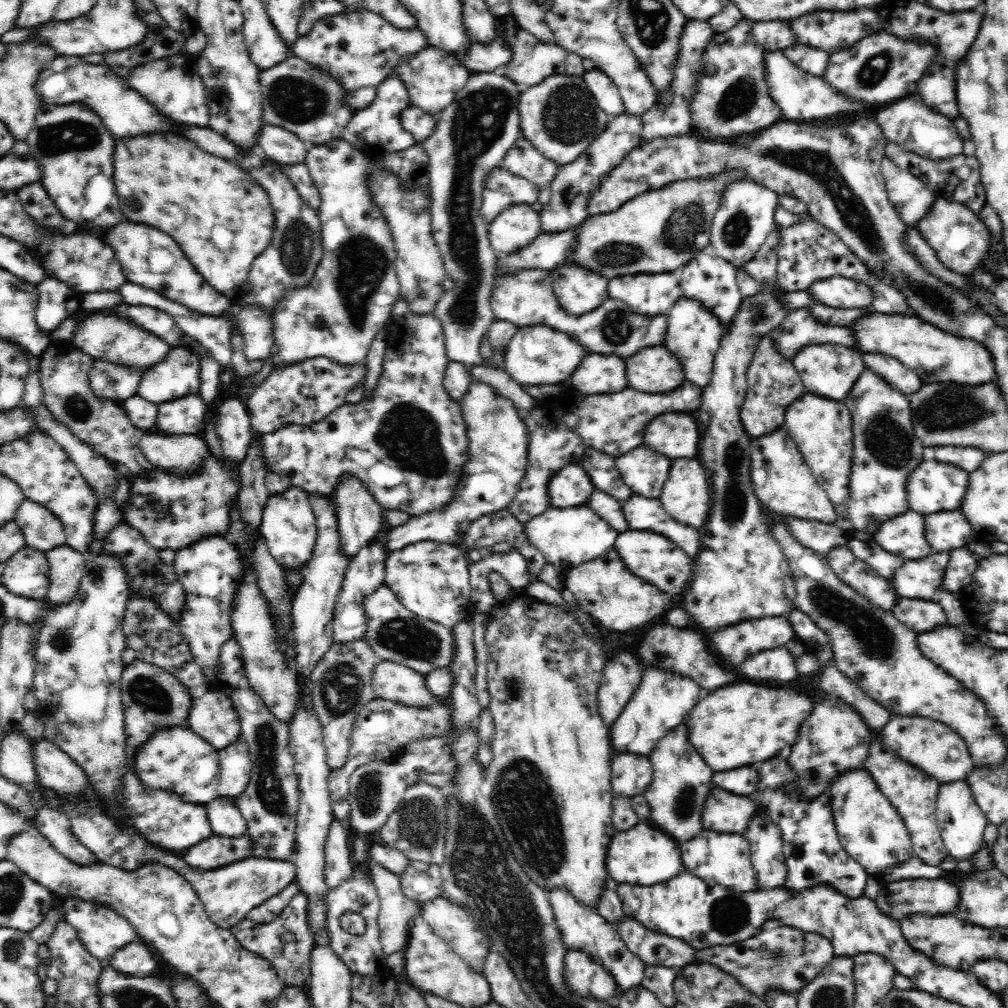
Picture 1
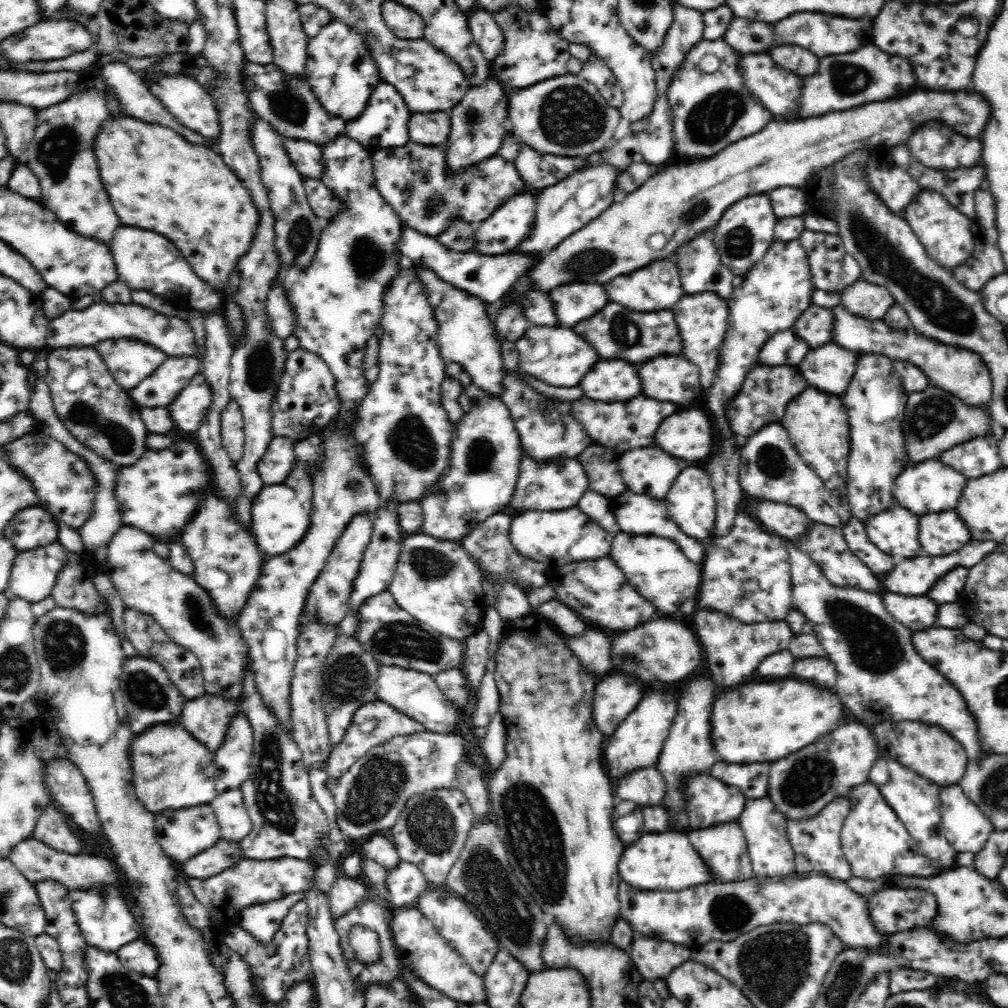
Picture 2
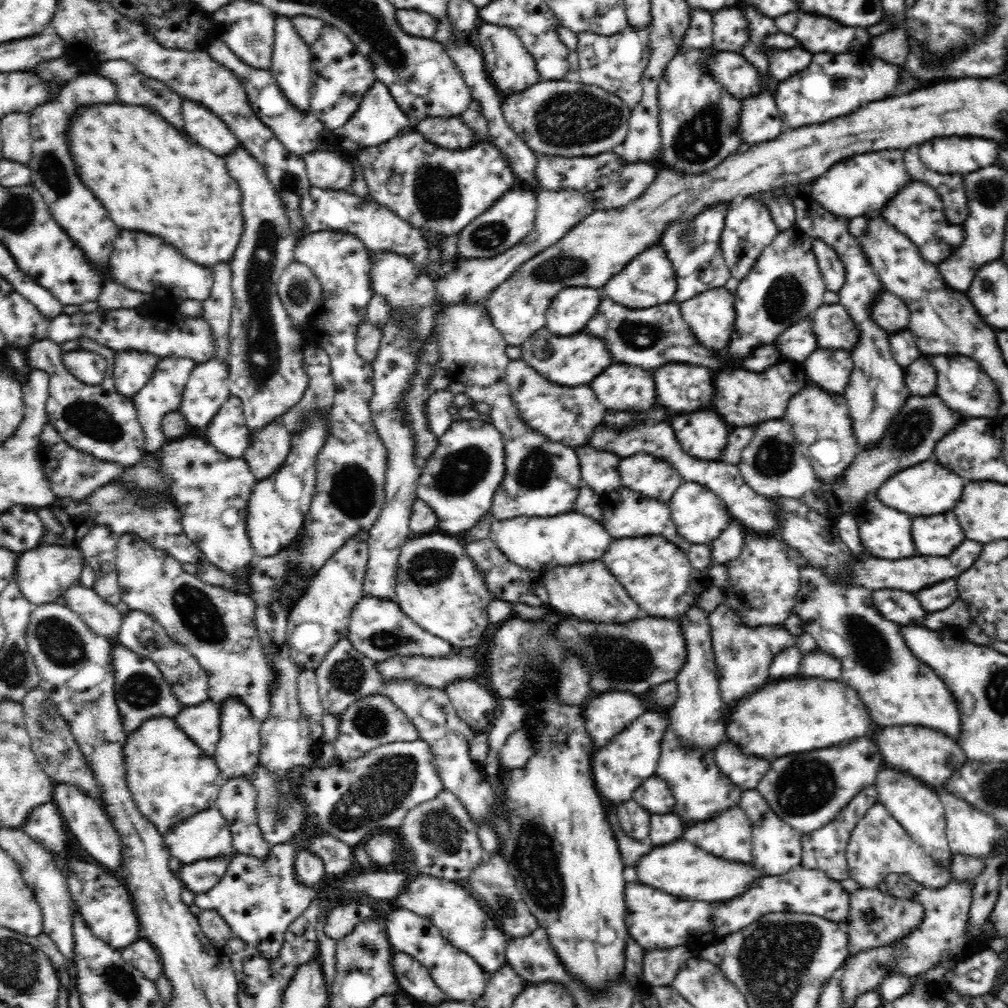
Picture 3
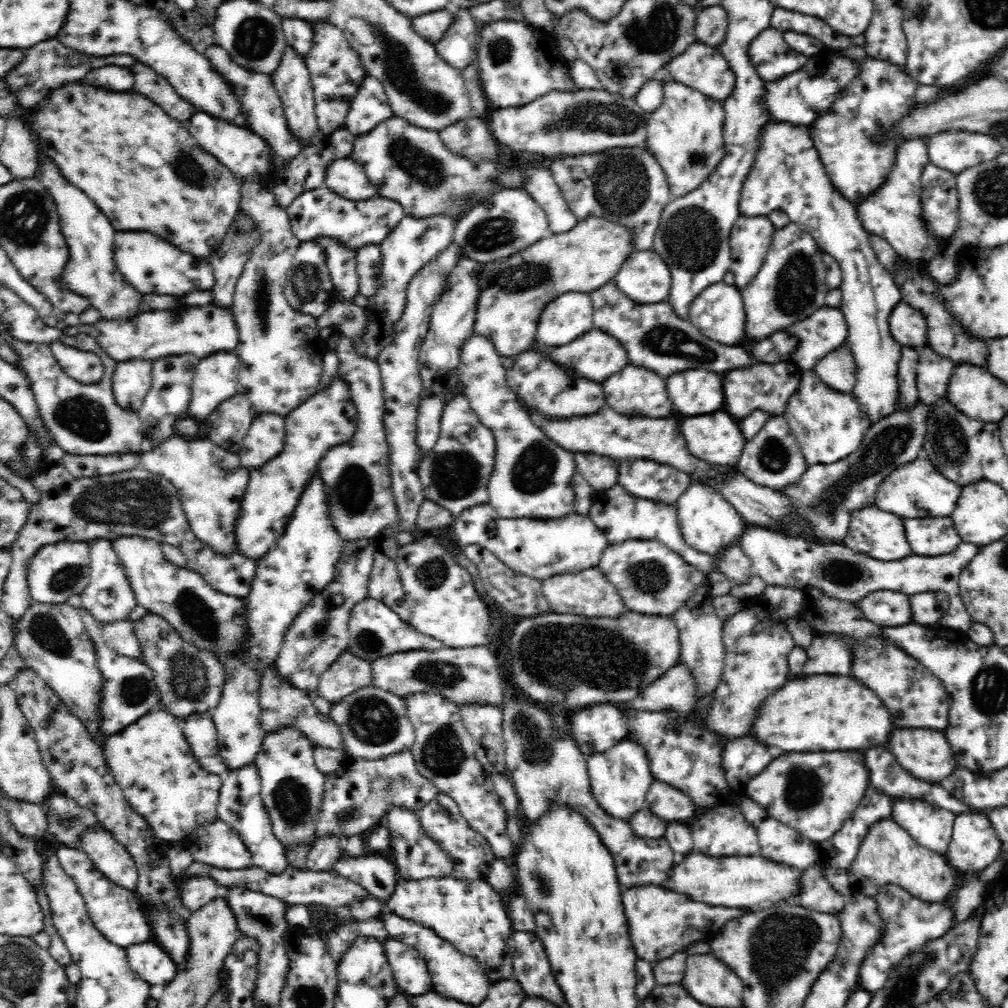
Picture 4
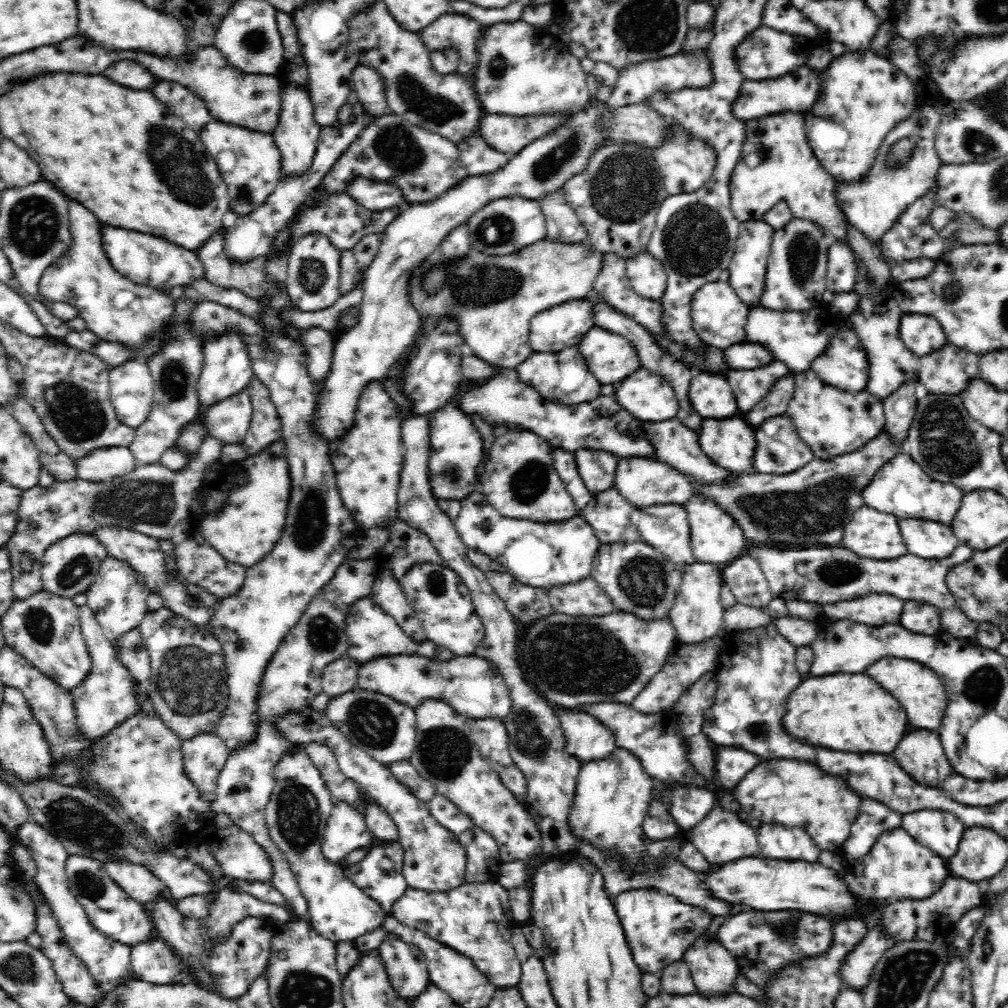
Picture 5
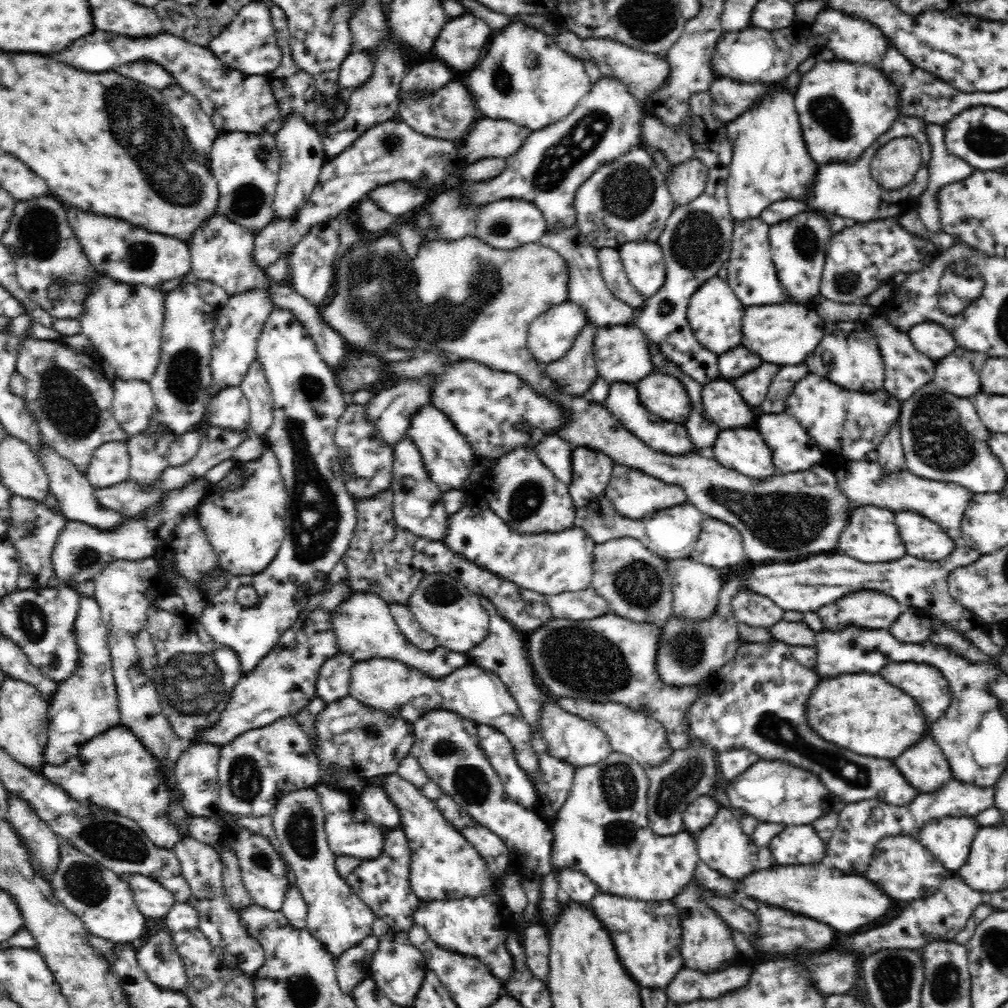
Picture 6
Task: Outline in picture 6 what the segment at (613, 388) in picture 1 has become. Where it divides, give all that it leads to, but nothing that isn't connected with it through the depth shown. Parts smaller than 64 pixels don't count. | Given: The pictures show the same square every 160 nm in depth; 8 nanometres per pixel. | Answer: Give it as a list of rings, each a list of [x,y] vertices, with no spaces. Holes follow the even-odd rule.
[[[654,372],[636,383],[636,387],[640,393],[640,403],[646,410],[685,426],[692,410],[692,399],[681,380]]]

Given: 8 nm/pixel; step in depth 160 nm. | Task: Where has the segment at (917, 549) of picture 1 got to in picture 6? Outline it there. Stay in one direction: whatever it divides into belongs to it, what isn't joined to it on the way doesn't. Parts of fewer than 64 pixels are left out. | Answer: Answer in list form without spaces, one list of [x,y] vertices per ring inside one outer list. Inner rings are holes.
[[[873,505],[859,507],[850,518],[847,527],[840,532],[834,552],[846,554],[868,564],[902,558],[906,555],[906,549],[895,523],[894,511]]]

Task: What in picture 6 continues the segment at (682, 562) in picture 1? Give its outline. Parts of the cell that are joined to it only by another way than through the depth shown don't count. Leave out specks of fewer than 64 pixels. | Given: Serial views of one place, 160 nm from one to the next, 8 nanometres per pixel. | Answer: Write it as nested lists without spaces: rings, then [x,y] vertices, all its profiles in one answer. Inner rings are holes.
[[[632,536],[595,543],[593,553],[591,587],[606,600],[610,612],[634,622],[653,624],[672,616],[672,581],[666,571],[667,559],[650,552]]]

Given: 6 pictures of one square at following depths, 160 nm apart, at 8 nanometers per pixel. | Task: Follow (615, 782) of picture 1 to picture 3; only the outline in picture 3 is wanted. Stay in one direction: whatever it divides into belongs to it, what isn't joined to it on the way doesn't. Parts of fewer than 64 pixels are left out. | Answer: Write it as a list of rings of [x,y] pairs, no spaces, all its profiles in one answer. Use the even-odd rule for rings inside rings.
[[[657,774],[647,778],[634,792],[634,801],[650,814],[672,814],[676,799],[669,784]]]

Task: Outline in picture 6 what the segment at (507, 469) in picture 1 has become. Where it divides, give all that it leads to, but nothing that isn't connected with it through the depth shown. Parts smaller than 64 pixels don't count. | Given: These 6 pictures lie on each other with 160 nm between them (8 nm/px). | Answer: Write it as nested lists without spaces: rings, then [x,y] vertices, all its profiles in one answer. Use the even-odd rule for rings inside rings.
[[[430,403],[418,408],[414,412],[414,416],[410,418],[406,437],[410,443],[414,443],[418,447],[426,473],[434,481],[434,484],[438,485],[440,492],[462,489],[464,481],[468,480],[472,474],[477,457],[472,447],[468,445],[466,437],[462,433],[458,433],[458,429],[454,427],[454,423],[448,419],[446,414]]]

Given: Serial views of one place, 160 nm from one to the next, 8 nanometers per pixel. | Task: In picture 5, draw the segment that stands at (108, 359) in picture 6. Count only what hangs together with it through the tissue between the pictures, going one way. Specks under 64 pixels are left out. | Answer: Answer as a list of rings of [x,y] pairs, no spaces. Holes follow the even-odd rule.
[[[70,202],[69,226],[72,233],[72,242],[67,250],[66,256],[57,260],[52,268],[43,272],[39,282],[39,291],[48,300],[63,302],[72,305],[77,312],[77,316],[82,318],[86,324],[86,330],[92,332],[94,336],[103,342],[123,344],[131,356],[127,362],[147,363],[144,357],[144,348],[163,332],[167,322],[174,314],[174,301],[163,291],[157,288],[138,286],[135,282],[122,276],[108,261],[102,243],[100,243],[100,226],[104,224],[92,215],[88,208],[82,208],[78,202]]]

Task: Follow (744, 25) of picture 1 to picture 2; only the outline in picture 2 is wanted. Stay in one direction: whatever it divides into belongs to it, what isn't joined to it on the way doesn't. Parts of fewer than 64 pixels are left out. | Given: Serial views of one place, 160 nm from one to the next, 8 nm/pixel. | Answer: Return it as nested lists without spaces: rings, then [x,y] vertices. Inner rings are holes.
[[[724,39],[698,41],[698,44],[688,52],[682,66],[674,72],[668,88],[666,97],[670,105],[670,116],[672,118],[672,143],[674,158],[685,161],[702,161],[714,157],[717,152],[726,148],[729,144],[742,140],[755,132],[762,131],[775,117],[765,106],[762,106],[750,95],[746,85],[742,83],[740,71],[738,71],[738,56],[736,52]],[[712,58],[716,62],[714,72],[704,72],[704,62]]]

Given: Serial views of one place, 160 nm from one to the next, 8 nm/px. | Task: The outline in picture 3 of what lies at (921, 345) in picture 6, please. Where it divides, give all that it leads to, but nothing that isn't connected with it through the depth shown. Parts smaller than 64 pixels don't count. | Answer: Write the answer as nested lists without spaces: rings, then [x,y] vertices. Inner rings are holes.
[[[886,291],[873,306],[874,321],[888,334],[910,330],[910,309],[896,295]]]

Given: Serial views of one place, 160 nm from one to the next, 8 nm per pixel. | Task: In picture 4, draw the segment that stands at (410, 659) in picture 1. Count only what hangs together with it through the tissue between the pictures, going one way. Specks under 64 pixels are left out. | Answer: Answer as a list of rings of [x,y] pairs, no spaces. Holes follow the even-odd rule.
[[[366,598],[356,603],[350,614],[348,650],[364,660],[372,661],[396,652],[408,652],[408,650],[435,651],[444,647],[444,643],[422,634],[412,625],[404,623],[398,613],[394,613],[392,609],[386,607],[386,604],[378,600]]]

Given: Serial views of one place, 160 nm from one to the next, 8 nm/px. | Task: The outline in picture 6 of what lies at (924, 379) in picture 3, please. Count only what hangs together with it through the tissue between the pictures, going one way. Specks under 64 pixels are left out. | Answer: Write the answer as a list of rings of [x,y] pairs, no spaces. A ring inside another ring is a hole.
[[[958,347],[936,363],[933,382],[941,390],[961,398],[976,396],[981,392],[981,370],[988,359],[984,353]]]

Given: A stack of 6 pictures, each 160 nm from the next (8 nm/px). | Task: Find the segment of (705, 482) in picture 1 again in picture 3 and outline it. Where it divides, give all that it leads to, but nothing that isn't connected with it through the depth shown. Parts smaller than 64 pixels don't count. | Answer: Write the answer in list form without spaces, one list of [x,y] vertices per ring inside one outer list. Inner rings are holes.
[[[694,481],[683,482],[674,492],[674,496],[671,496],[668,506],[678,534],[688,542],[703,547],[709,547],[722,533],[725,533],[731,520],[735,518],[717,494]]]

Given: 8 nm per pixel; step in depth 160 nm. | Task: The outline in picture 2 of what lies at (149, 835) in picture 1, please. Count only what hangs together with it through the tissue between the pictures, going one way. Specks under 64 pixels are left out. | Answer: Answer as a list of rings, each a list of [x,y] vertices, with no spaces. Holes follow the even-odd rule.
[[[210,805],[162,812],[162,814],[155,814],[155,818],[158,843],[178,866],[198,853],[212,848],[222,840],[222,829],[216,821],[214,809]]]

